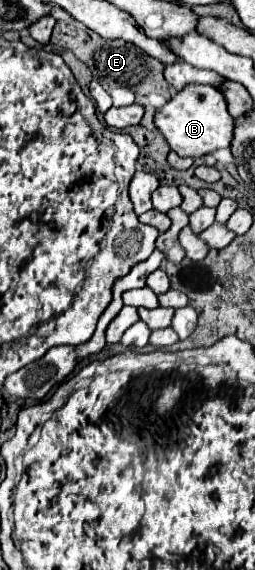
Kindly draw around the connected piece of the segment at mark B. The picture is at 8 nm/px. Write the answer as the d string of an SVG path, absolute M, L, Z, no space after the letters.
M189 83L181 91L177 91L161 109L155 111L155 125L179 157L201 159L207 153L231 145L235 119L227 111L223 93L219 93L211 85Z

